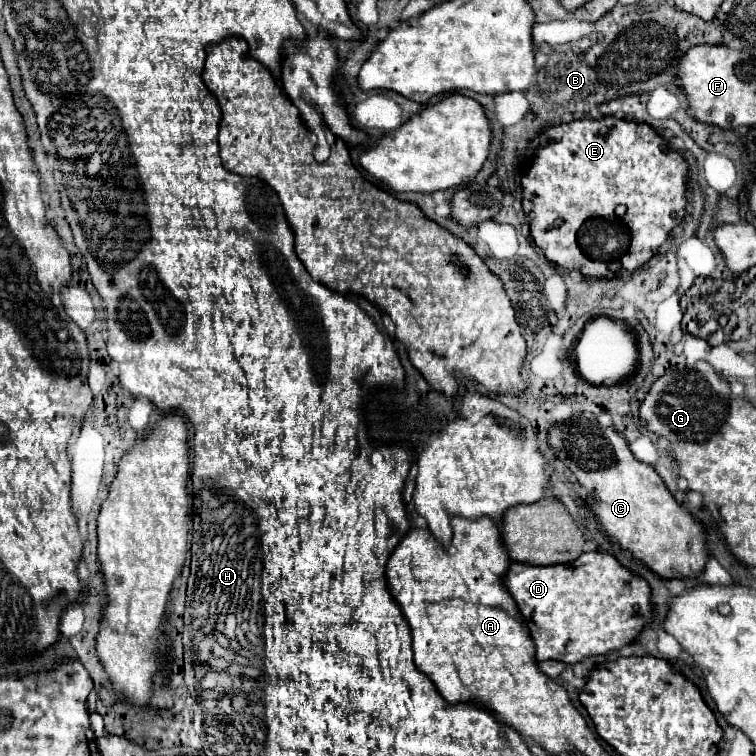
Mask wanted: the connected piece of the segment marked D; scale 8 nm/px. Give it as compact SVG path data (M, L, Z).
M582 553L574 563L548 567L512 563L510 571L506 571L506 587L510 587L510 595L514 595L518 611L522 611L522 619L526 619L526 625L530 627L530 637L536 647L534 655L538 655L538 661L554 659L562 663L576 663L584 657L608 655L614 649L630 645L652 619L648 583L622 567L610 553Z

